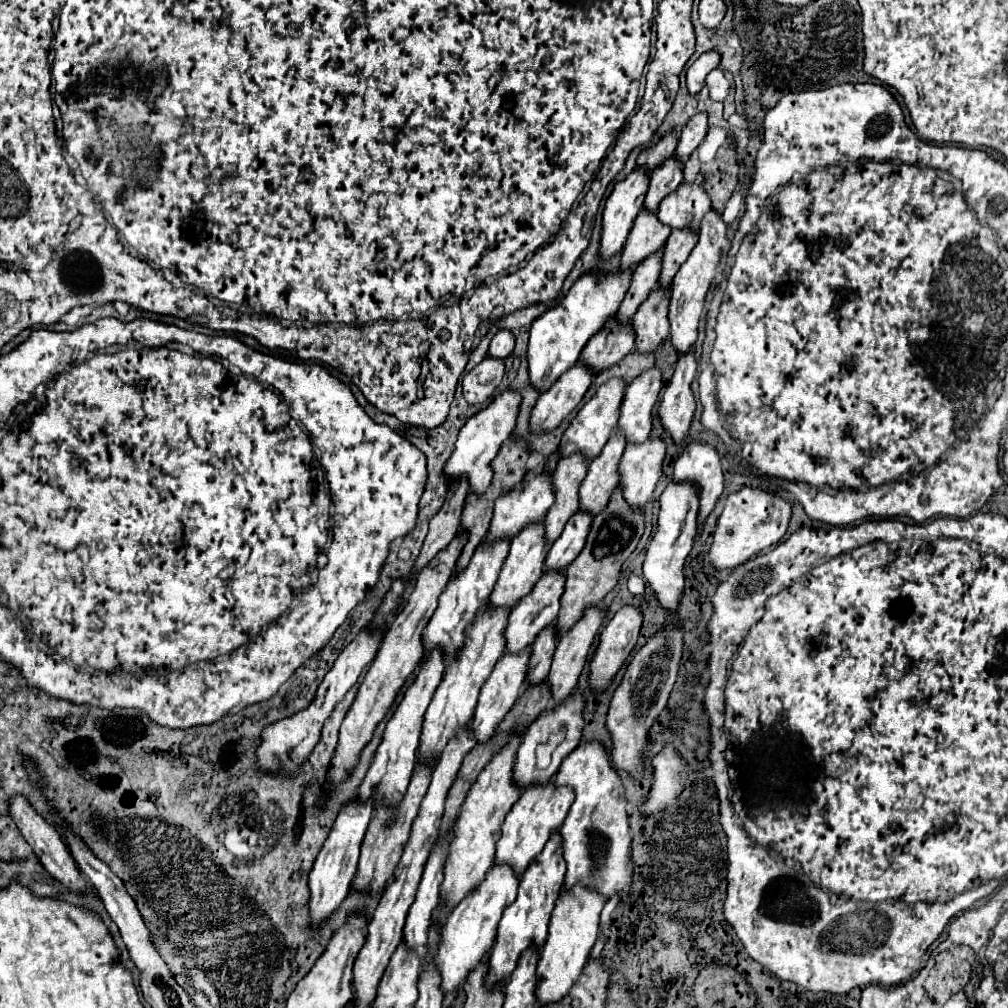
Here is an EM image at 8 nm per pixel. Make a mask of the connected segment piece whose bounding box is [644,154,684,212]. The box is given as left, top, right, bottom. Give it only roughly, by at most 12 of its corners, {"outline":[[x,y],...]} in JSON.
{"outline":[[672,154],[650,174],[644,208],[660,200],[684,180],[684,162]]}

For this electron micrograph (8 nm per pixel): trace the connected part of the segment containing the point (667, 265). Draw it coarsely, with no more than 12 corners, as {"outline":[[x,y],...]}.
{"outline":[[672,232],[658,284],[670,286],[698,242],[698,232]]}

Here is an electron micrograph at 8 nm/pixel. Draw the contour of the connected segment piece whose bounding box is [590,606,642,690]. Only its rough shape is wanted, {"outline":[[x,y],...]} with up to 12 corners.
{"outline":[[620,608],[600,634],[590,684],[604,690],[638,640],[642,612]]}

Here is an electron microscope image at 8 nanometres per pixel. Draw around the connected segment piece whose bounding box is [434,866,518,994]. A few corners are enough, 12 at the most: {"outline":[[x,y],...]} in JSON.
{"outline":[[494,868],[444,924],[442,992],[492,948],[518,876]]}

